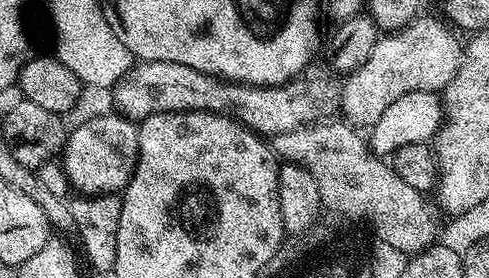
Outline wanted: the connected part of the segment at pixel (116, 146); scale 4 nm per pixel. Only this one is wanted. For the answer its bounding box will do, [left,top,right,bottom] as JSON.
[62,114,138,197]

